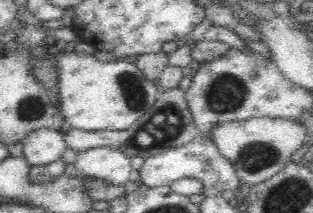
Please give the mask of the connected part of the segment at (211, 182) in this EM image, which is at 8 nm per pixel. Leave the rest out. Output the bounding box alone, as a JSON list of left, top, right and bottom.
[138,135,241,195]

